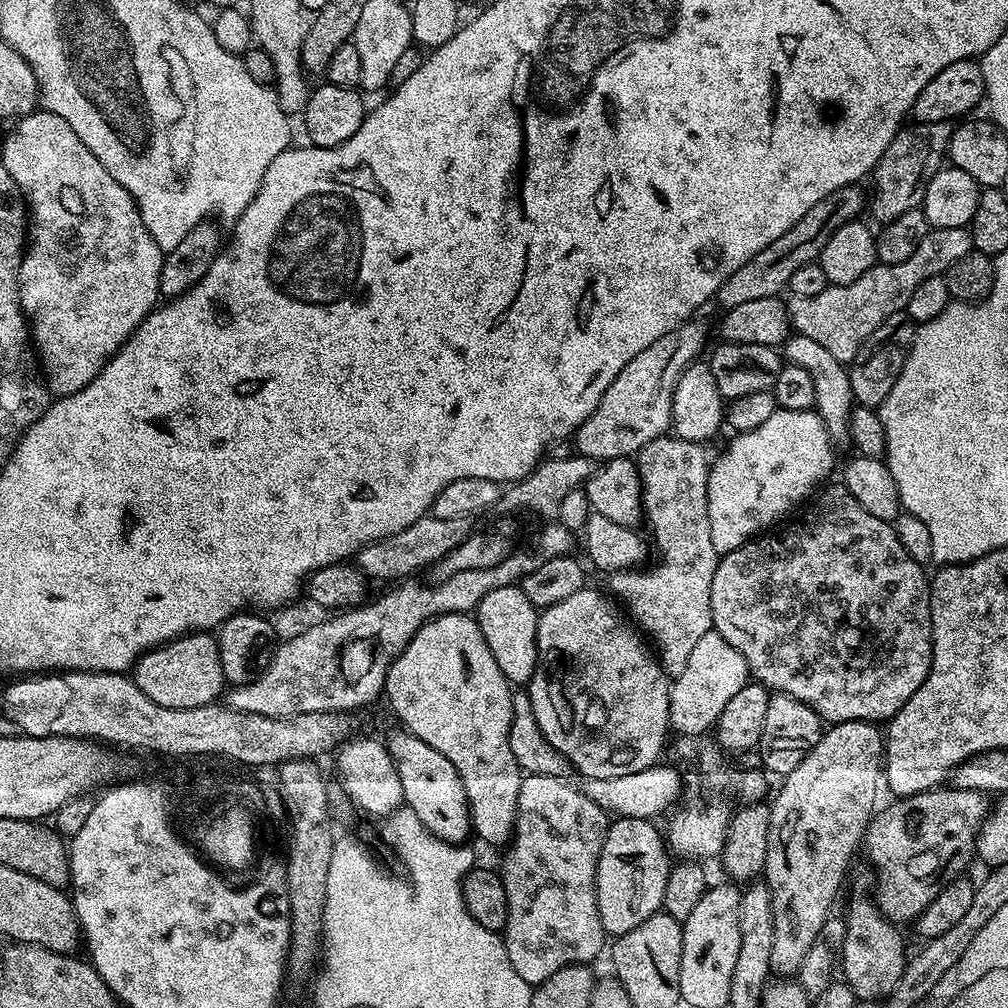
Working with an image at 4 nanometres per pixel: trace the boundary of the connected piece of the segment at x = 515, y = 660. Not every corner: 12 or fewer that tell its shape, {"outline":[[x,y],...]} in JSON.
{"outline":[[523,587],[490,590],[474,619],[509,684],[529,684],[538,610]]}

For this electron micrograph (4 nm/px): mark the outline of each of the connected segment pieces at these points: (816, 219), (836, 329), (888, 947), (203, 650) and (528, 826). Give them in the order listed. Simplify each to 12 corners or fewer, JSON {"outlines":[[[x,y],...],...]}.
{"outlines":[[[855,184],[806,210],[738,266],[714,297],[727,310],[780,296],[819,261],[838,226],[865,211]],[[931,227],[902,263],[792,296],[801,336],[850,364],[927,278],[973,251],[968,228]],[[873,873],[853,876],[838,960],[857,1001],[888,996],[904,940]],[[189,632],[144,653],[138,690],[158,706],[217,703],[216,641]],[[525,775],[499,869],[533,986],[591,965],[608,812]]]}

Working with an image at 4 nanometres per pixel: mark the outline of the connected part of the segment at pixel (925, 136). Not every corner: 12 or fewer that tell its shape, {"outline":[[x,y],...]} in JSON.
{"outline":[[953,125],[901,127],[876,164],[877,225],[920,208]]}

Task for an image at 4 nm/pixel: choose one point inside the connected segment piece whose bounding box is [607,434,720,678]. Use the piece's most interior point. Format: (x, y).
(671, 601)

